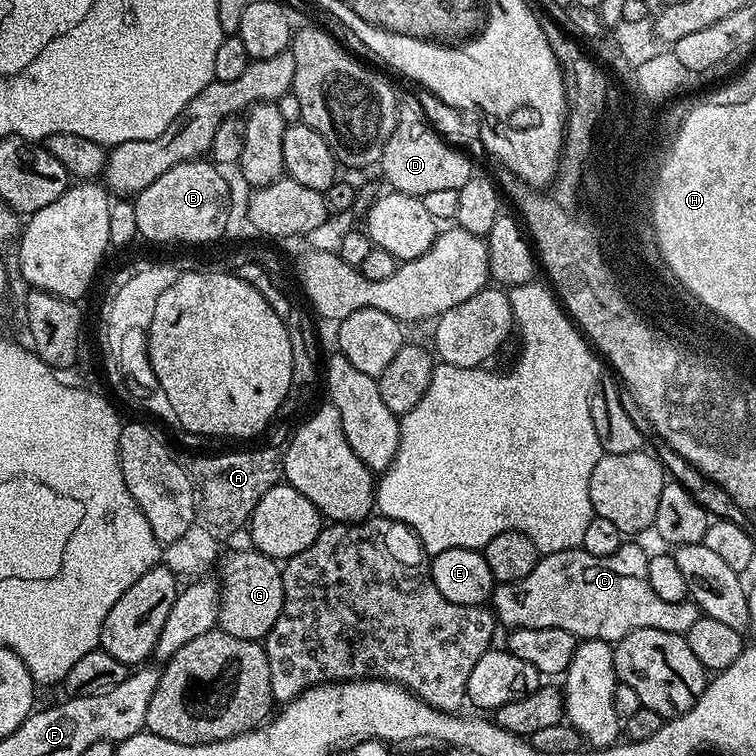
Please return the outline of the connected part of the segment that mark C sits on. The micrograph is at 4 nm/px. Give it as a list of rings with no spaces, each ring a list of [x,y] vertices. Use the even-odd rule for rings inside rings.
[[[621,543],[620,549],[609,556],[595,556],[583,548],[571,548],[561,552],[549,552],[537,559],[534,570],[513,584],[497,583],[492,589],[490,607],[499,623],[505,629],[513,628],[557,628],[566,630],[580,640],[606,640],[615,642],[626,638],[634,630],[666,630],[686,634],[702,615],[699,606],[691,599],[678,602],[662,602],[654,594],[648,577],[649,553],[643,552],[636,544]]]

